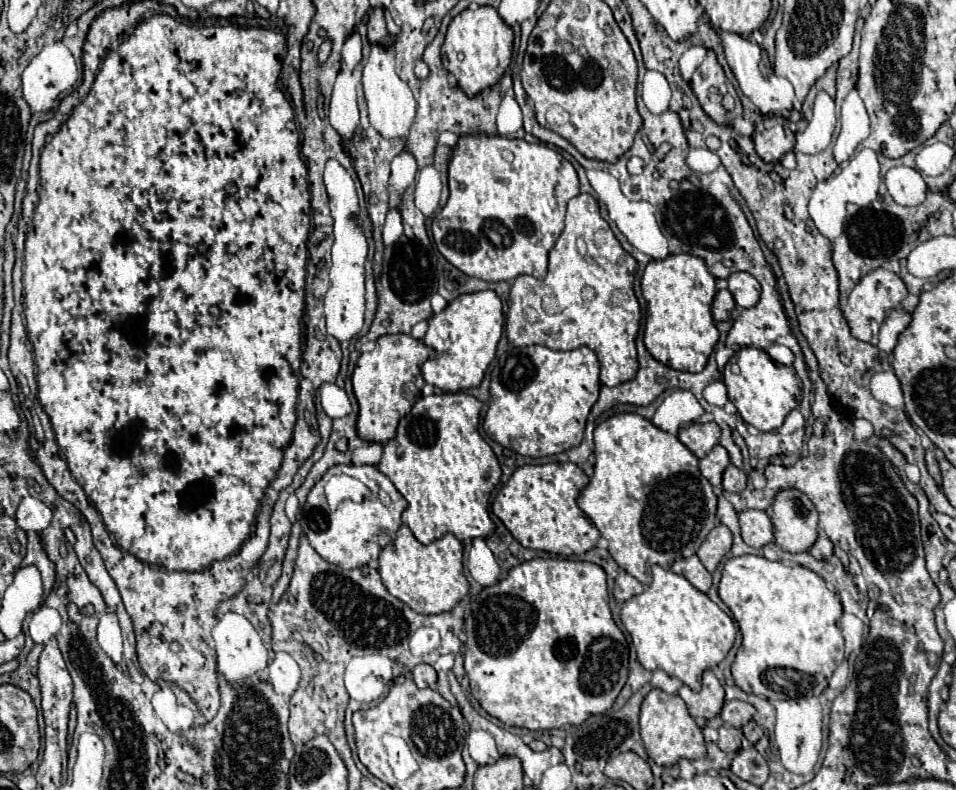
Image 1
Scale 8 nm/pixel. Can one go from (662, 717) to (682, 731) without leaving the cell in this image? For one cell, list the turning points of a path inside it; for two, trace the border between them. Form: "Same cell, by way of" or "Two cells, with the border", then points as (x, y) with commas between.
Same cell, by way of (670, 730)

